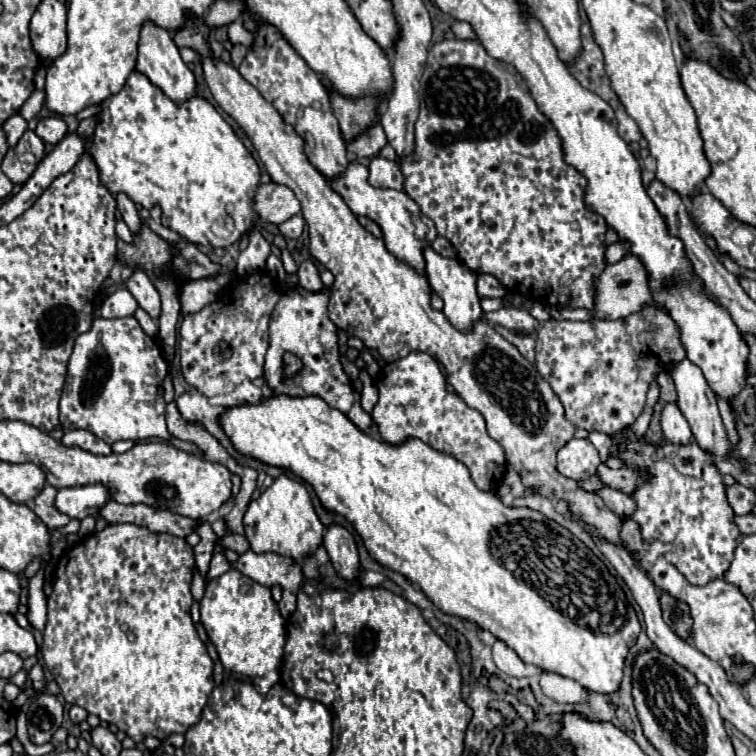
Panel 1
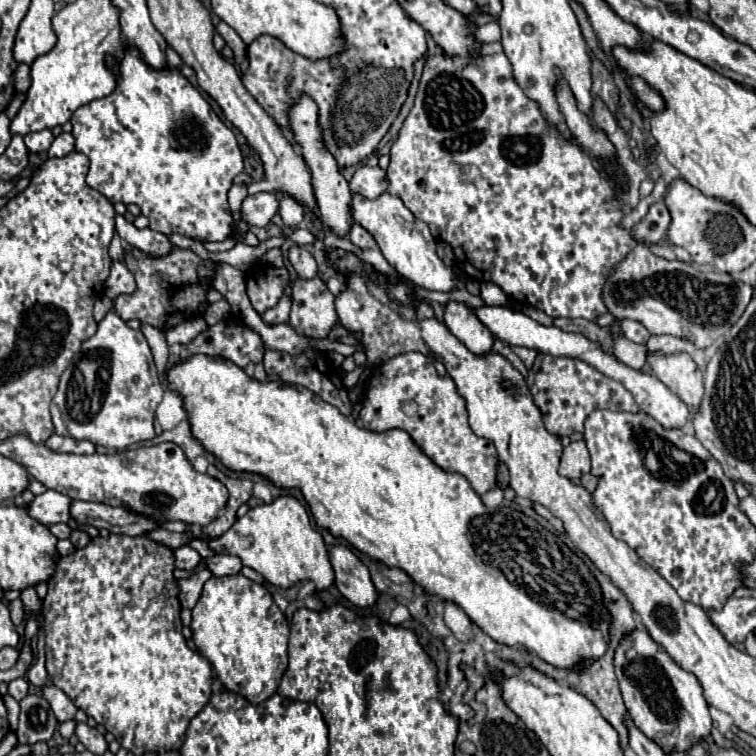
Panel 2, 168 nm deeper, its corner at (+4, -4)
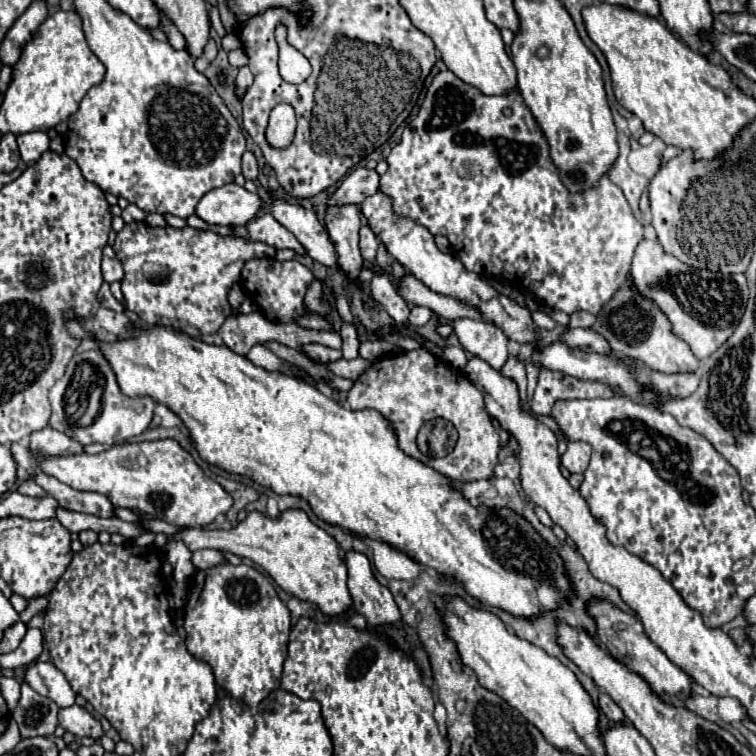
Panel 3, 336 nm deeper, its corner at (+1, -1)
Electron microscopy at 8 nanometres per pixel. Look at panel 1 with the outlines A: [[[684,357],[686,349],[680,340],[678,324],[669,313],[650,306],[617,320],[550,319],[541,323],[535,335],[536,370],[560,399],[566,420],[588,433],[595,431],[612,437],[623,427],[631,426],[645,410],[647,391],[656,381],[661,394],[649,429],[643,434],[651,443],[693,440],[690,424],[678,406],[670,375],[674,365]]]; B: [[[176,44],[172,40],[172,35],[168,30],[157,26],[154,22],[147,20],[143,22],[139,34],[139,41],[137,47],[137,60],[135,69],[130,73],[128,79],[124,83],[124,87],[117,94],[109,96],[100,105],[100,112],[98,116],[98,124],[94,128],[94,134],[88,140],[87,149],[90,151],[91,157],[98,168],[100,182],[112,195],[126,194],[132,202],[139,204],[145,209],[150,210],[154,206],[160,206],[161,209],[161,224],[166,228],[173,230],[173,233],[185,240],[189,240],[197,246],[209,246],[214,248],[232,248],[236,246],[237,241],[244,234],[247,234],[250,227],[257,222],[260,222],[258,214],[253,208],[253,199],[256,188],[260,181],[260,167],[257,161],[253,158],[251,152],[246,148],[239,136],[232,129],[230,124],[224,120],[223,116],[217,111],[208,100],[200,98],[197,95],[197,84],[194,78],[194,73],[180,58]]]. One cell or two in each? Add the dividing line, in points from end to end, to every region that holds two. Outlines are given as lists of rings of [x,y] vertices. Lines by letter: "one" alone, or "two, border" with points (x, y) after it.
A: two, border (676, 402), (666, 401), (661, 407), (659, 425), (663, 439)
B: two, border (134, 69), (141, 71), (176, 102), (196, 95)

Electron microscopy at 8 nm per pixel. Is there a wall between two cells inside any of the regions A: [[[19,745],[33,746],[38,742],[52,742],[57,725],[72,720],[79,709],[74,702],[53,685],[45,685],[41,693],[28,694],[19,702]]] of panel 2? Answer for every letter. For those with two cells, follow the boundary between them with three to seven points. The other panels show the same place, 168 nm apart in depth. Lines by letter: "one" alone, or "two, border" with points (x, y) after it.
A: two, border (40, 693), (45, 697), (55, 718), (59, 722)

